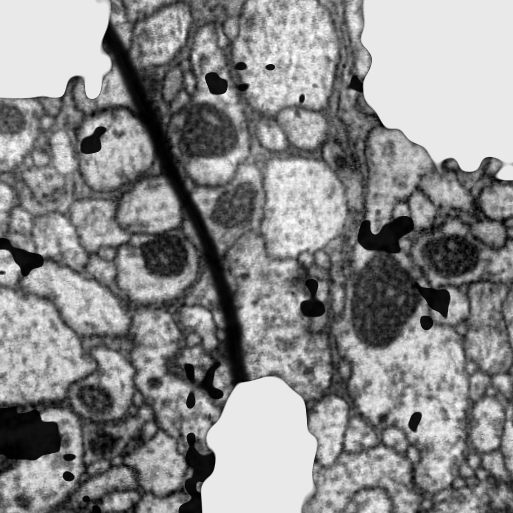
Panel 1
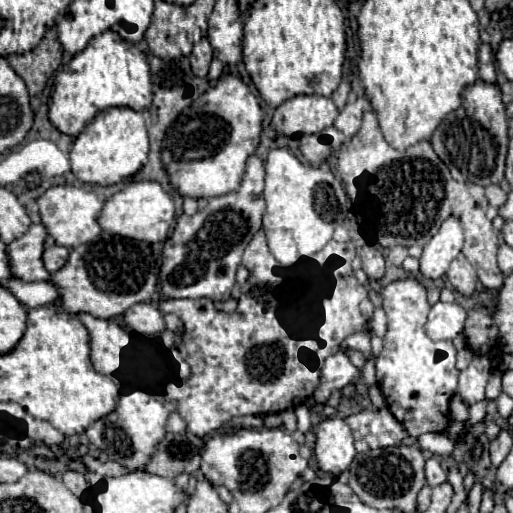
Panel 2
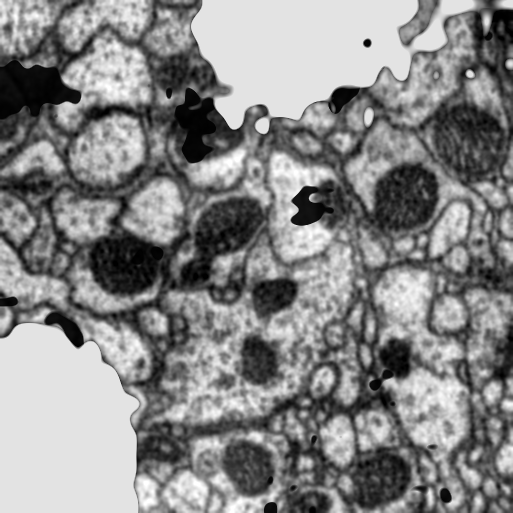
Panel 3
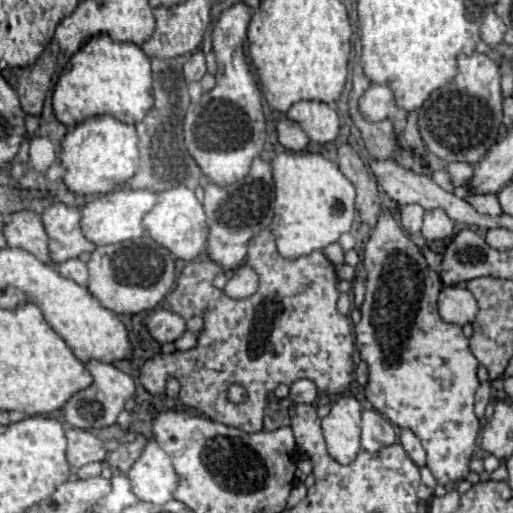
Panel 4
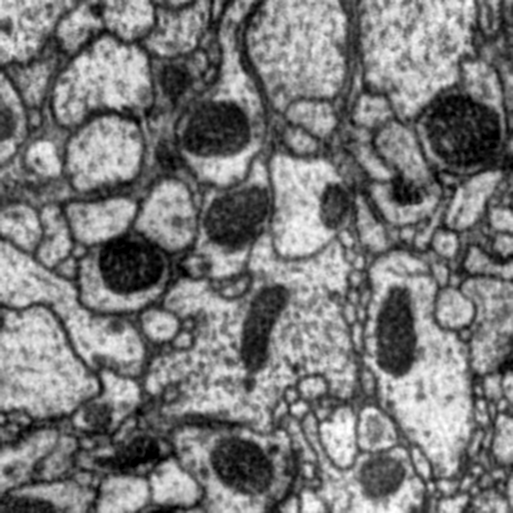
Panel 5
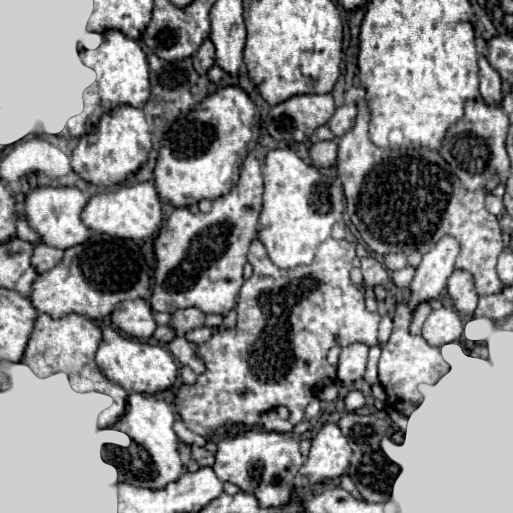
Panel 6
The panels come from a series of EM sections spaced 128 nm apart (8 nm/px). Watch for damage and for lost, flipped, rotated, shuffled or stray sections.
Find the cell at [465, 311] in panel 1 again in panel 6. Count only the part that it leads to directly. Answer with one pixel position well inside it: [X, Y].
[444, 326]

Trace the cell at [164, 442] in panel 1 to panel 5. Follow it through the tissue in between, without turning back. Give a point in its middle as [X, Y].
[172, 488]

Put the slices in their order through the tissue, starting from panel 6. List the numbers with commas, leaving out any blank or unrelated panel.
6, 2, 3, 5, 4, 1

